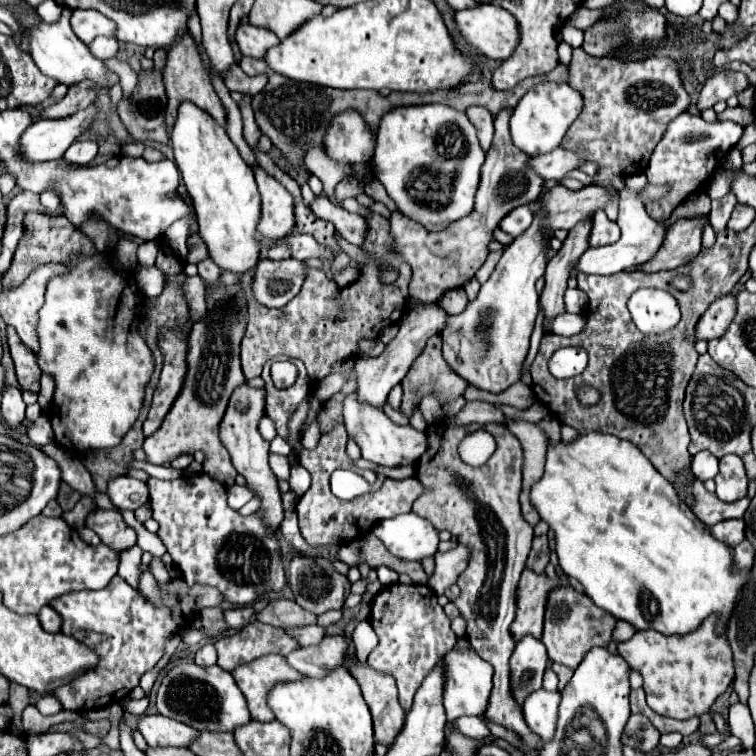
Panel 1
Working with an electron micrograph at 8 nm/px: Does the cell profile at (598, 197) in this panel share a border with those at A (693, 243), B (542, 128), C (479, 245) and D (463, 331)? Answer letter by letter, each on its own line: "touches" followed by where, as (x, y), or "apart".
A: apart
B: apart
C: touches (541, 194)
D: touches (545, 218)

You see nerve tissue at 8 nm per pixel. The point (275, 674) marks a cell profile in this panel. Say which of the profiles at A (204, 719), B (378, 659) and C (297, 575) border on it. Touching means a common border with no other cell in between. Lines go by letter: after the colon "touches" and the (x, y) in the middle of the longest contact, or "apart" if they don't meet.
A: touches (242, 694)
B: apart
C: apart

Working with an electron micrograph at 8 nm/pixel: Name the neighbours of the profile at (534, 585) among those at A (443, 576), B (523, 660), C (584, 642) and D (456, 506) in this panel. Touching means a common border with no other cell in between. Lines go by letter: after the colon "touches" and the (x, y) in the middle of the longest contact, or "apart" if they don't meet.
A: apart
B: touches (529, 635)
C: touches (544, 609)
D: touches (516, 608)

